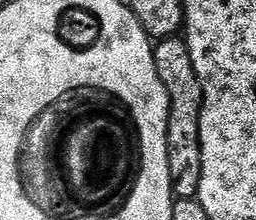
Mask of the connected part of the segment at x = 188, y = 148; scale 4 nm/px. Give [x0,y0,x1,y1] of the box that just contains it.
[154,37,202,199]

